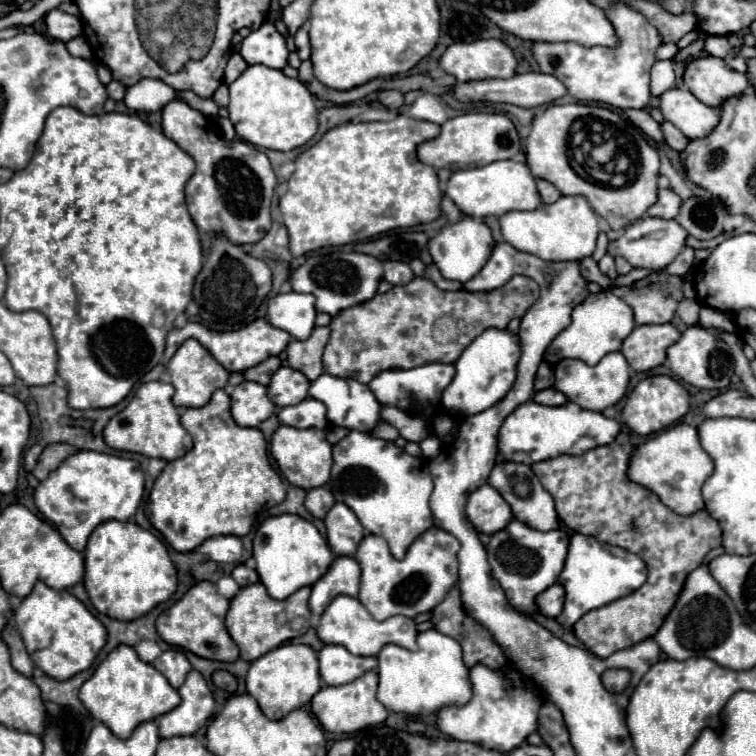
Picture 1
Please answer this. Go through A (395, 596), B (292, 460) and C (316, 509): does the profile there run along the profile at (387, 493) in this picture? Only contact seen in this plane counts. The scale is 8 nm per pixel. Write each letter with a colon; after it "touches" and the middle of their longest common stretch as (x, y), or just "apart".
A: touches (388, 546)
B: touches (332, 465)
C: touches (331, 492)

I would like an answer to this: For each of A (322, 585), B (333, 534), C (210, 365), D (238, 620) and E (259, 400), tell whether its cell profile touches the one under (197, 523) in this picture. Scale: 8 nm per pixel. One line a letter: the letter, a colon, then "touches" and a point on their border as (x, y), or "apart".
A: apart
B: apart
C: touches (206, 402)
D: apart
E: touches (232, 416)

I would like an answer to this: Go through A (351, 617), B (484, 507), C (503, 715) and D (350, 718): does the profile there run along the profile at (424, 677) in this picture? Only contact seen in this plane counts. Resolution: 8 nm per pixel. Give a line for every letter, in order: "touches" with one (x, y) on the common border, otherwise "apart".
A: touches (400, 646)
B: apart
C: touches (463, 703)
D: touches (376, 692)

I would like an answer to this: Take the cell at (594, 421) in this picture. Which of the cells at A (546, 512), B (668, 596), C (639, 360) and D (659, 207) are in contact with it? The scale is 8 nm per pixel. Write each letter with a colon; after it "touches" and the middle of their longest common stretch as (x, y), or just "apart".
A: touches (517, 462)
B: touches (577, 454)
C: apart
D: apart

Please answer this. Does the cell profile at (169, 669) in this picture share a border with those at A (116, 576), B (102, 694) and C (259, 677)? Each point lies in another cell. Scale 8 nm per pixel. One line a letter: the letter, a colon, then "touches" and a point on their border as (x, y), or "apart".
A: apart
B: touches (164, 676)
C: apart

